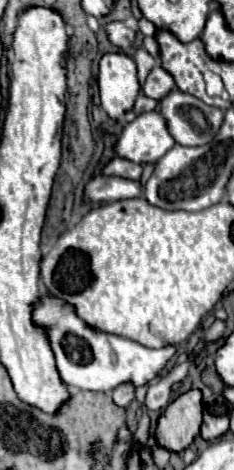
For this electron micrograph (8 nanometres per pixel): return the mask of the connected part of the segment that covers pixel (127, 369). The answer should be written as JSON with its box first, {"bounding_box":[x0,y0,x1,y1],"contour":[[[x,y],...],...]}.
{"bounding_box":[32,292,176,392],"contour":[[[44,292],[32,304],[32,322],[40,326],[50,338],[50,348],[54,352],[60,378],[80,390],[108,392],[114,386],[120,386],[122,382],[134,382],[134,386],[142,386],[152,380],[160,370],[164,370],[166,362],[176,354],[174,346],[152,350],[128,338],[98,332],[82,318],[78,318],[76,308],[72,304],[64,302],[62,298],[56,298],[50,292]]]}

